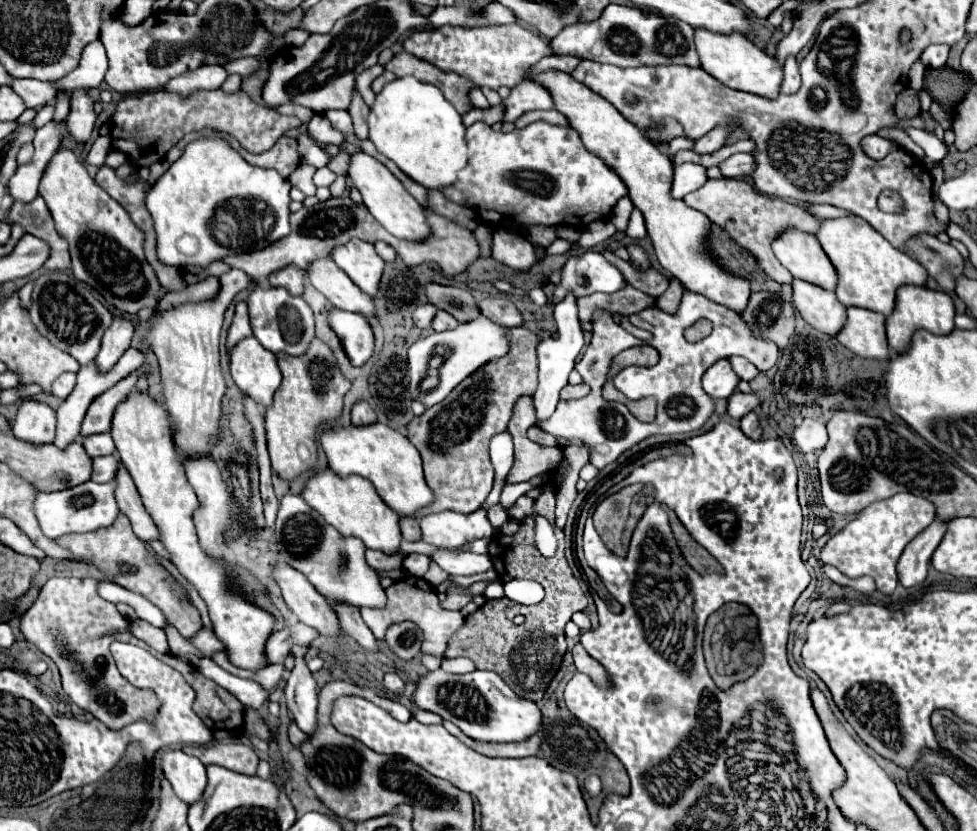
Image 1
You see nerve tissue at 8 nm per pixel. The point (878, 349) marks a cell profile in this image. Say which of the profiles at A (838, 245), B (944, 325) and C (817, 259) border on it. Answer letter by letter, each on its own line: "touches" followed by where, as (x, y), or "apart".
A: touches (868, 309)
B: touches (886, 334)
C: apart

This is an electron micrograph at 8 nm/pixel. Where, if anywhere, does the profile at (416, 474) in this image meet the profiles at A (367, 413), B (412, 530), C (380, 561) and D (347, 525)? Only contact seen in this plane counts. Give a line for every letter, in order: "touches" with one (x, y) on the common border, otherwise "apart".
A: touches (364, 424)
B: touches (408, 515)
C: apart
D: touches (371, 484)

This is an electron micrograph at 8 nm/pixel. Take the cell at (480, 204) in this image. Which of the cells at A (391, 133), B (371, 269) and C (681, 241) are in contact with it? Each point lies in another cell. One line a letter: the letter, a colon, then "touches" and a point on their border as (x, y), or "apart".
A: touches (466, 162)
B: apart
C: touches (600, 158)

